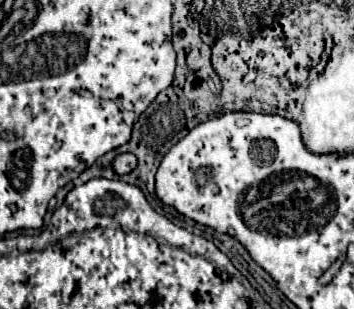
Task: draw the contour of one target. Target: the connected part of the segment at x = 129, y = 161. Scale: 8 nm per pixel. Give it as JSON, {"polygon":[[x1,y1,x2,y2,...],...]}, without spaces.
{"polygon":[[117,154,115,160,113,160,113,170,123,176,123,174,129,174,133,168,137,166,137,158,133,154]]}

